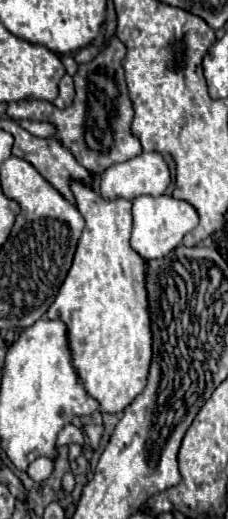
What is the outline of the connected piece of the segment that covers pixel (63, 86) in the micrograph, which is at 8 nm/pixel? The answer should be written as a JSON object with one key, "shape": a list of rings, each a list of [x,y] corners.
{"shape":[[[64,74],[60,84],[58,84],[58,98],[54,100],[56,106],[64,108],[66,104],[72,104],[72,98],[74,98],[74,82],[72,82],[72,76],[70,74]]]}

